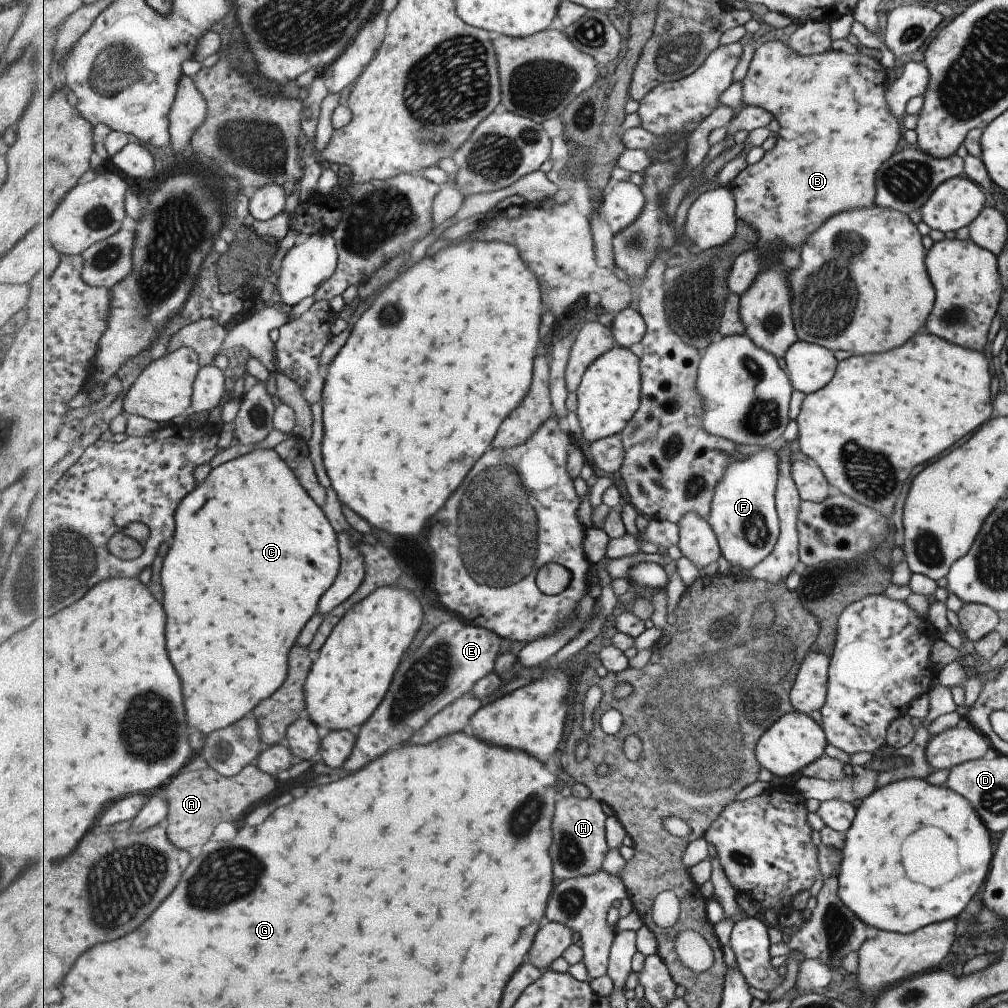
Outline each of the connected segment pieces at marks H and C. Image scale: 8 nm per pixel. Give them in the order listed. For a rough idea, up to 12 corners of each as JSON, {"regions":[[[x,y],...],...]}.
{"regions":[[[593,796],[558,800],[557,880],[602,870],[609,817]],[[273,448],[181,501],[161,571],[186,718],[285,684],[339,534]]]}

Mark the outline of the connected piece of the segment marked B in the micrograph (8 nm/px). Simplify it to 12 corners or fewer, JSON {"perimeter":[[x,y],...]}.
{"perimeter":[[763,43],[776,145],[727,188],[765,259],[875,206],[903,131],[879,61]]}

